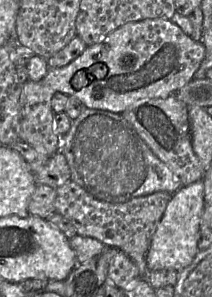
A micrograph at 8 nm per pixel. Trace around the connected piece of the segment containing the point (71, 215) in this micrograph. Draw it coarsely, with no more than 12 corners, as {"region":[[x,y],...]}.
{"region":[[72,180],[56,212],[78,235],[122,250],[148,273],[146,254],[172,194],[124,203]]}

